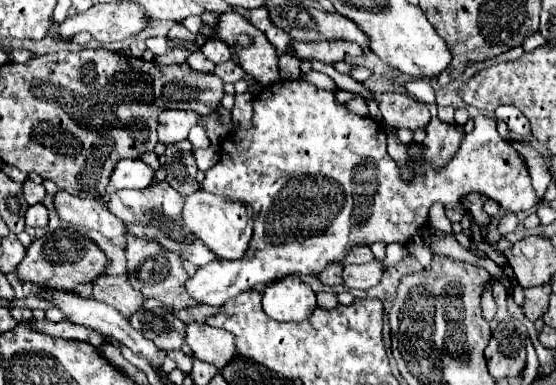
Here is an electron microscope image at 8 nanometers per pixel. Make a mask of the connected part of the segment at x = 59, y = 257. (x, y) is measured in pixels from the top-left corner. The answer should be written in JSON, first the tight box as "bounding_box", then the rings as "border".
{"bounding_box":[18,228,108,290],"border":[[[58,228],[30,244],[24,260],[18,266],[18,274],[38,286],[76,290],[76,286],[80,284],[94,282],[104,272],[106,264],[108,264],[106,254],[96,244],[92,244],[92,240],[86,240],[86,236],[82,236],[80,232]]]}

